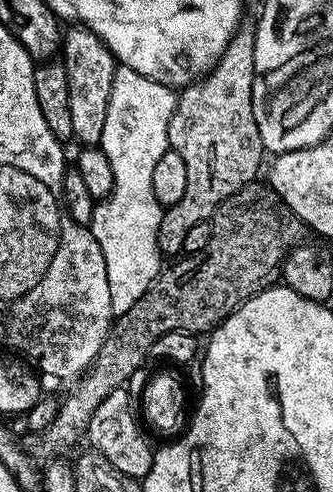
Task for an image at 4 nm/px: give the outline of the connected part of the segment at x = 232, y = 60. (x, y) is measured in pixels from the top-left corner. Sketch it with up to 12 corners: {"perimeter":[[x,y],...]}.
{"perimeter":[[253,31],[177,95],[169,145],[187,193],[157,244],[177,257],[262,174]]}

